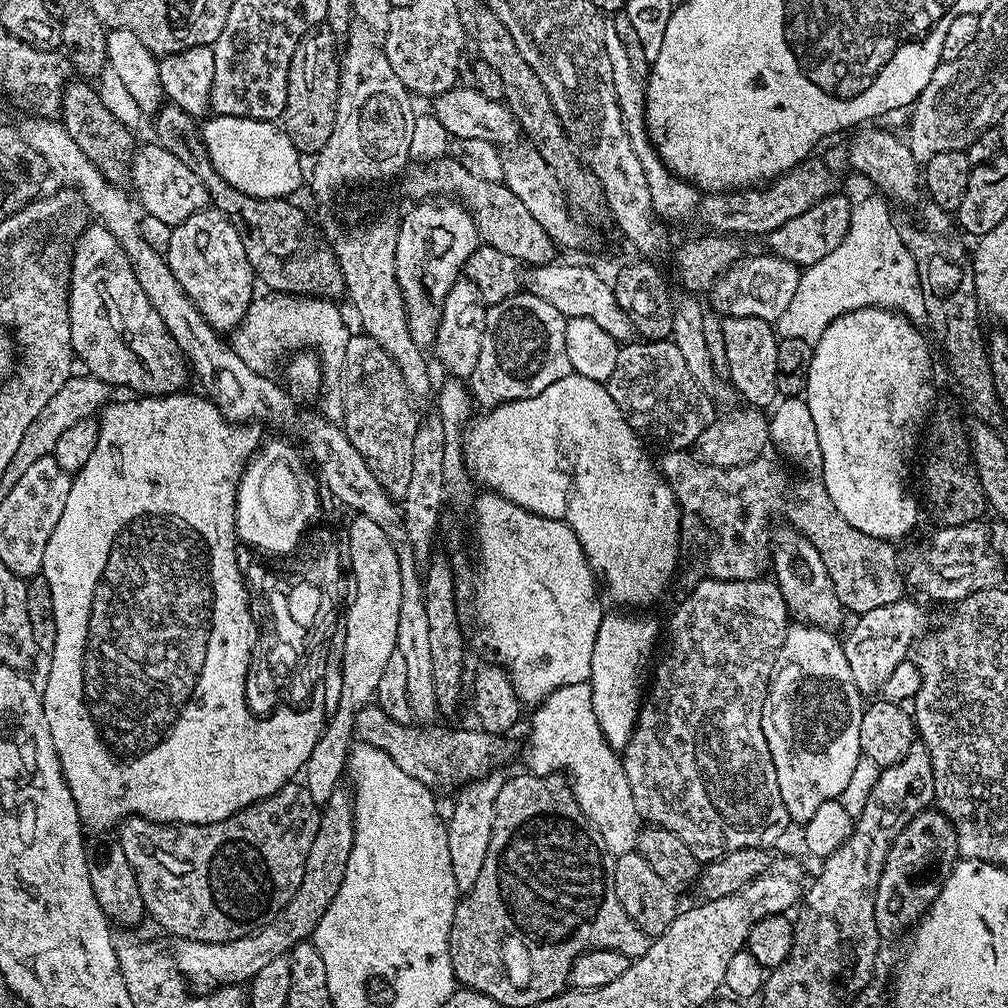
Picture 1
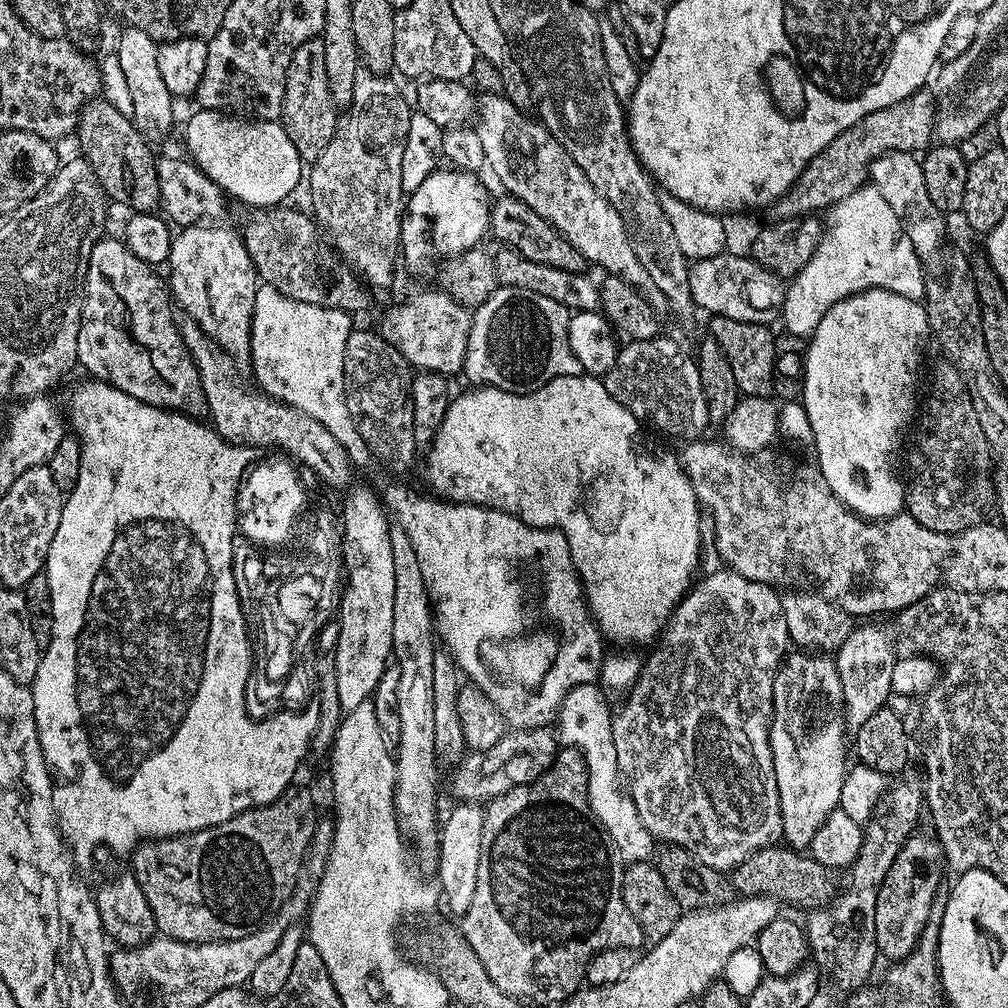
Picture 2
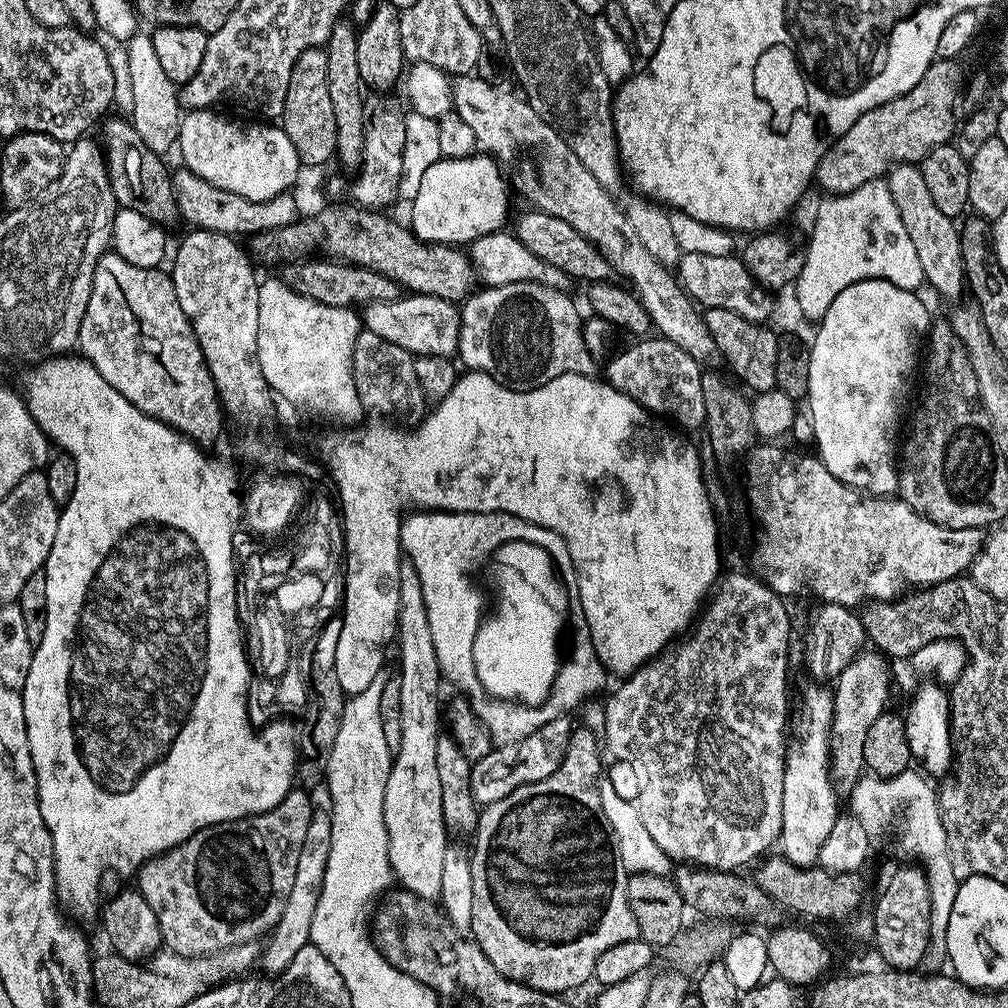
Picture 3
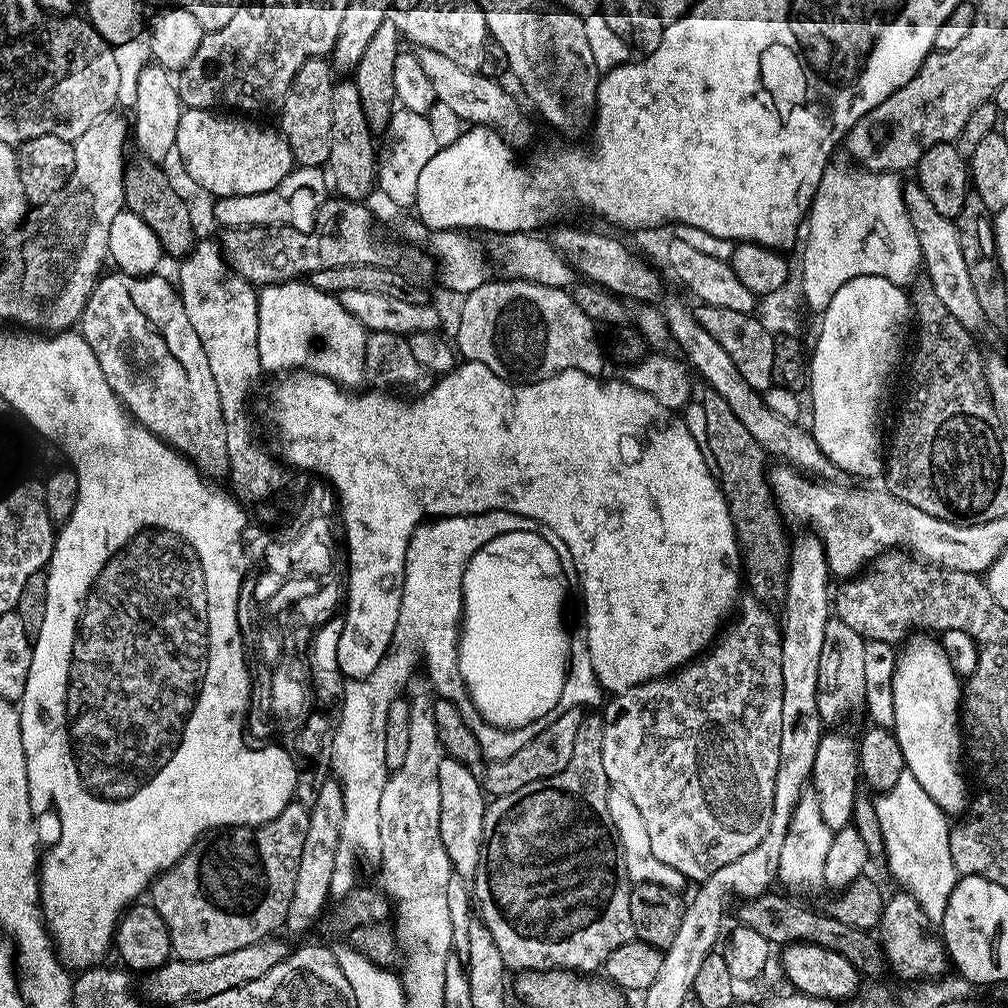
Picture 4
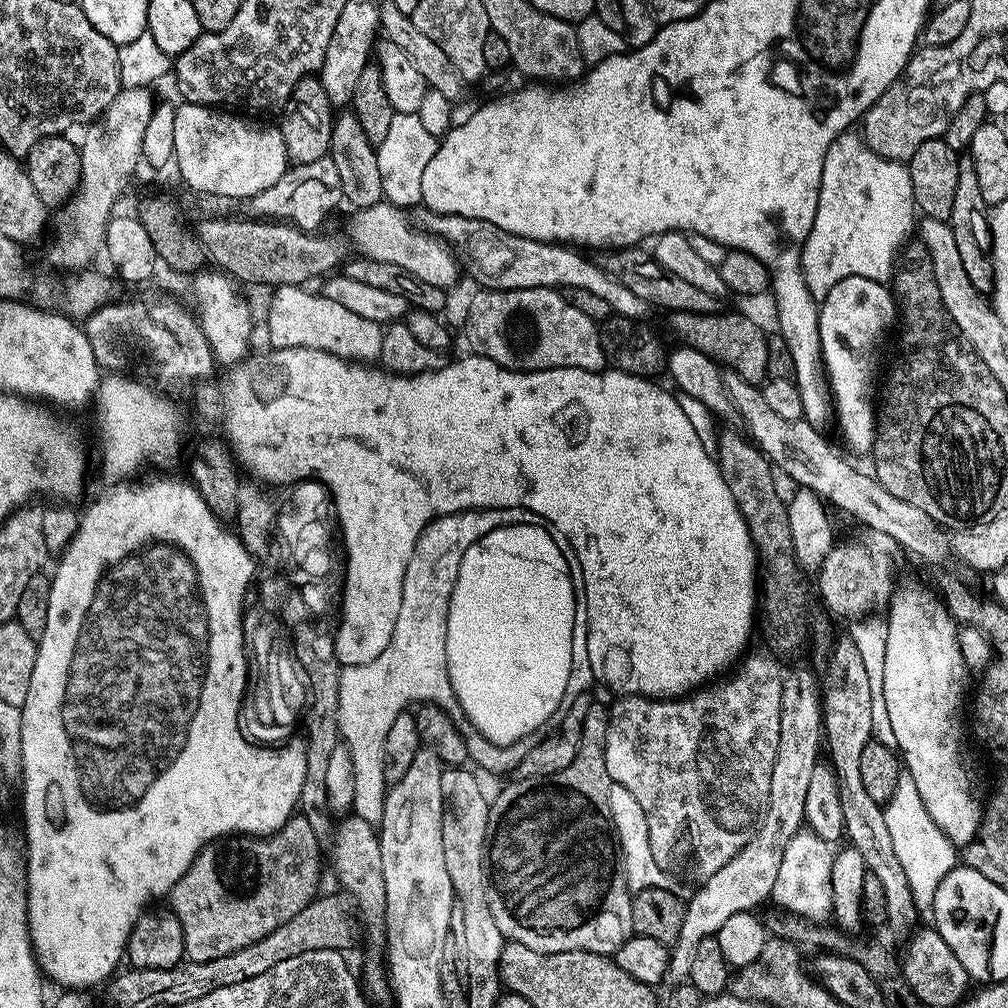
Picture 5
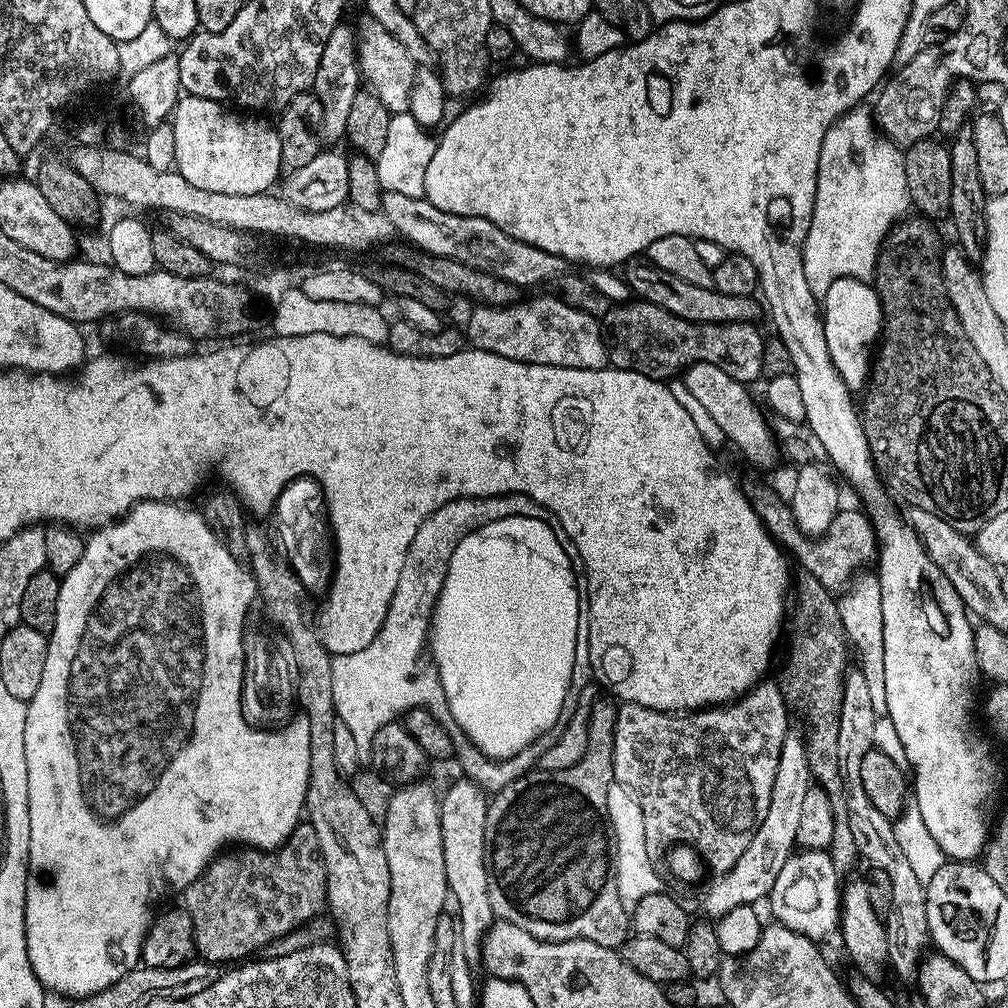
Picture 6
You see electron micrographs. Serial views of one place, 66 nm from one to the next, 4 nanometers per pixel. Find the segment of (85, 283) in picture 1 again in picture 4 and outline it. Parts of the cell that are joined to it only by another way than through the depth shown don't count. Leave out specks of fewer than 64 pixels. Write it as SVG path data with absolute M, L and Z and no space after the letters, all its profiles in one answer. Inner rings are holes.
M119 270L110 272L101 275L100 279L96 281L94 290L84 307L84 313L80 315L78 321L80 335L86 338L90 350L94 350L94 358L98 358L98 366L102 366L102 374L106 378L106 382L110 382L110 386L115 390L121 404L128 409L136 423L141 424L143 428L149 428L164 443L187 456L192 465L199 470L201 476L212 482L220 482L220 479L223 481L228 474L230 454L226 454L226 426L222 418L222 402L218 402L218 385L214 382L214 374L210 374L210 362L206 362L206 350L202 350L202 342L198 342L198 334L194 334L194 326L190 326L190 318L186 318L186 306L182 306L182 298L177 285L173 281L171 284L166 277L160 276L161 274L131 276Z

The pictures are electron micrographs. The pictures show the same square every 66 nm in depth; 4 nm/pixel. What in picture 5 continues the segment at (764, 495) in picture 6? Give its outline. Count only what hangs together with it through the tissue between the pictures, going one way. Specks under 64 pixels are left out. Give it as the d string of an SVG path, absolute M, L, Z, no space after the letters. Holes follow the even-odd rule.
M864 528L860 530L860 534L856 535L852 542L846 542L843 546L840 544L833 545L830 554L827 555L827 561L817 573L816 590L821 603L834 614L848 618L847 620L855 620L865 617L875 605L887 607L891 603L892 594L896 589L896 568L898 566L898 558L902 556L900 543L896 539L891 538L890 534L885 534L880 530L873 528Z

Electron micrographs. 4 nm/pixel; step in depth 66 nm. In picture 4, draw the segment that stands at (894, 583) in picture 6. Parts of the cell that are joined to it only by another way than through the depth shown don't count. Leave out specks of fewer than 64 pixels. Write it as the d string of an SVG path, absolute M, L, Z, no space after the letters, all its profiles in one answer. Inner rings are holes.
M909 639L897 655L893 672L892 728L902 746L904 767L944 813L963 813L970 803L970 791L960 773L962 760L962 680L950 666L943 643Z

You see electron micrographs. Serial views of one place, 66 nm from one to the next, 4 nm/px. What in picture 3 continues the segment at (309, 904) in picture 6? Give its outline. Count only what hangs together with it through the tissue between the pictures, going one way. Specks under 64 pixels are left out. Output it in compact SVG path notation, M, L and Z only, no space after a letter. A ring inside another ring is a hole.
M293 787L292 791L286 794L286 798L282 798L282 802L278 802L278 806L257 816L211 824L208 828L198 830L190 838L186 838L186 842L174 846L169 852L160 853L153 860L147 860L140 866L138 890L144 895L146 902L150 902L150 910L154 910L154 918L158 918L158 926L164 939L163 947L168 952L176 952L179 956L209 956L251 940L259 941L265 934L271 933L278 918L282 918L282 910L286 910L286 902L290 898L290 886L294 886L294 870L298 870L298 854L302 854L302 842L306 838L306 829L310 826L310 818L314 811L312 800L307 795L311 796L303 787Z

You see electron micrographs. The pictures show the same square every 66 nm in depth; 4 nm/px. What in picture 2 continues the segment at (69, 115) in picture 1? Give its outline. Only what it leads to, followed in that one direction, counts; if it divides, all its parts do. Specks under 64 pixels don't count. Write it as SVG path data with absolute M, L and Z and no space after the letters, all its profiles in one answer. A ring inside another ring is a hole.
M93 98L85 103L84 109L80 111L80 121L76 123L74 133L75 139L80 139L80 148L83 159L88 161L89 166L100 183L100 189L104 192L109 201L116 204L125 204L132 208L133 213L156 212L160 208L160 187L158 186L158 174L156 173L157 157L152 157L149 141L140 133L133 119L126 114L121 114L110 106L110 102L103 98Z

